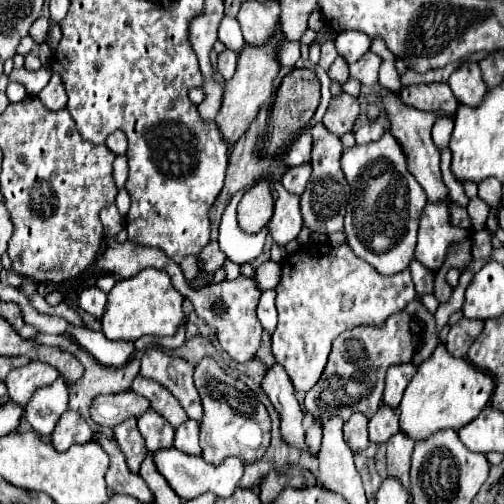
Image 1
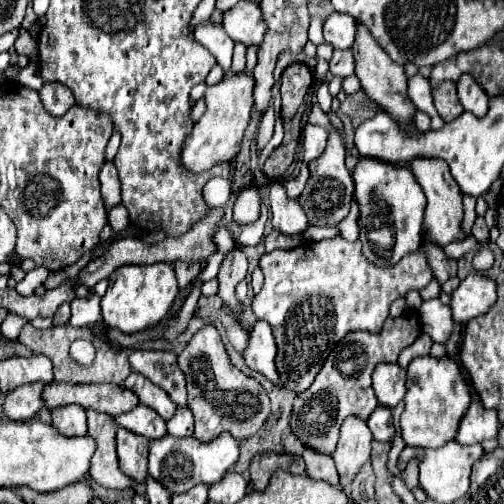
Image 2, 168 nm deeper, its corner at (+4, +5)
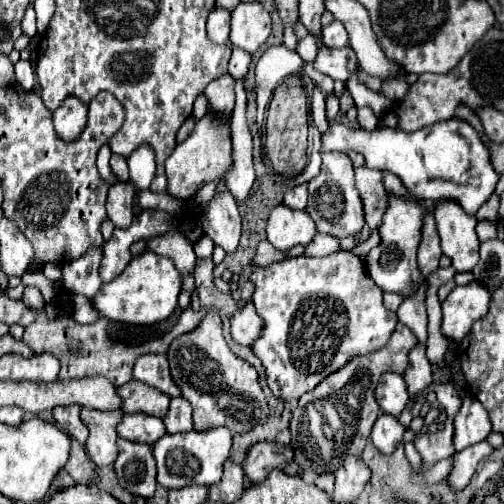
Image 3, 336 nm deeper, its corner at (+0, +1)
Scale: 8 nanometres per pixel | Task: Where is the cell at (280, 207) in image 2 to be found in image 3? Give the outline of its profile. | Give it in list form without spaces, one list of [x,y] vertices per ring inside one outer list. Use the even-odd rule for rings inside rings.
[[[280,204],[270,212],[266,232],[274,248],[290,250],[296,244],[310,244],[316,234],[316,226],[304,210],[292,210]]]

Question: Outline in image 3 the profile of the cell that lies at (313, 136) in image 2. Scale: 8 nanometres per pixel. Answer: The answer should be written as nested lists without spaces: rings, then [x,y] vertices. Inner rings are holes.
[[[458,118],[440,120],[432,126],[416,130],[416,132],[400,132],[394,128],[376,128],[374,132],[366,132],[362,128],[348,128],[342,123],[330,126],[330,130],[322,136],[322,152],[348,152],[348,150],[360,152],[366,158],[368,168],[394,172],[416,200],[430,200],[434,204],[442,202],[442,200],[454,200],[468,214],[478,212],[478,208],[490,198],[490,194],[494,192],[494,186],[498,182],[498,174],[494,172],[494,168],[490,164],[488,148],[478,138],[478,132],[474,132],[474,128],[466,120],[458,120]]]

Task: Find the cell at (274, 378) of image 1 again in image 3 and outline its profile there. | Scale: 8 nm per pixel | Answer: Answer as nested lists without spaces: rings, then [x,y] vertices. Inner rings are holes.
[[[252,300],[238,306],[238,310],[232,314],[232,338],[240,344],[252,344],[260,336],[262,328],[264,320],[260,320],[256,314]]]

